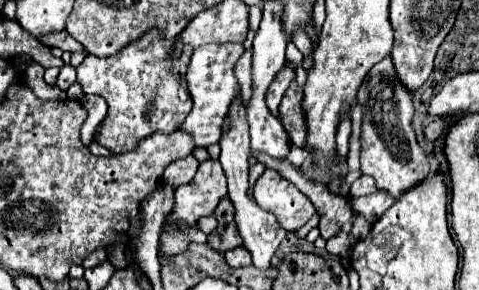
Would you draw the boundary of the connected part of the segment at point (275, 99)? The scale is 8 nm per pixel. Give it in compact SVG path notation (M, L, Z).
M284 67L284 69L276 75L276 79L272 81L272 85L270 85L270 89L268 89L266 101L268 101L268 107L270 107L270 111L272 111L274 115L278 115L278 105L280 105L286 89L290 87L290 83L292 83L294 79L296 79L296 71L294 71L292 67Z

